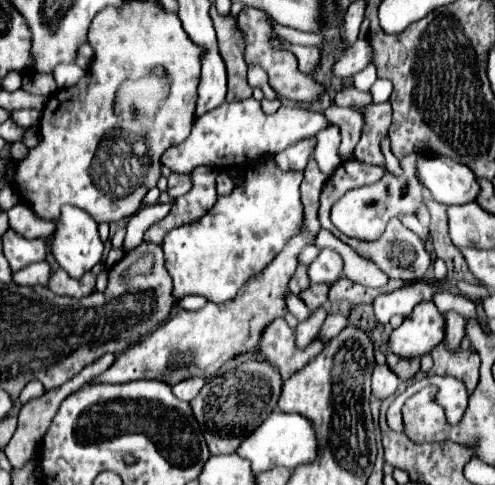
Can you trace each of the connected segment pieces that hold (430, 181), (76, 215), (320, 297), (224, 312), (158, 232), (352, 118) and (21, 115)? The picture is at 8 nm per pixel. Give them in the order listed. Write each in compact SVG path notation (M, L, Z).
M420 156L418 180L440 204L466 204L476 200L478 182L474 172L446 156Z
M64 206L62 214L58 216L58 220L54 220L54 234L50 238L50 252L56 258L56 262L74 278L82 276L84 272L88 272L92 266L96 266L102 258L102 240L98 236L98 228L96 222L90 220L90 216L86 216L86 212L82 212L80 208L74 206Z
M314 284L314 286L306 288L306 290L302 290L300 298L306 302L306 306L310 310L314 310L318 306L324 306L326 298L328 298L328 286L326 284Z
M310 158L310 164L304 170L304 180L300 186L306 230L294 236L294 240L290 240L290 244L286 244L286 248L260 274L252 276L238 290L234 300L226 304L208 302L202 310L196 310L196 312L176 310L176 314L172 314L154 332L150 332L138 344L130 346L126 352L118 354L114 364L106 372L98 374L90 384L126 384L134 380L162 380L174 386L178 380L186 380L190 376L212 378L234 356L254 352L262 328L270 320L278 316L286 316L284 294L288 292L288 280L298 266L296 256L304 246L314 242L314 236L320 230L316 210L318 210L318 196L322 192L324 182L326 182L326 176L320 172L314 158Z
M210 166L196 168L196 172L192 174L192 184L194 188L188 194L174 200L170 214L144 232L146 242L162 244L162 238L166 236L166 232L184 224L192 224L194 220L200 220L216 204L216 170L214 168Z
M332 104L326 110L326 116L332 120L332 124L338 124L340 134L342 134L342 142L340 142L340 158L348 160L360 140L360 132L362 132L362 116L352 110L352 108L340 108L336 104Z
M20 109L11 114L11 119L19 126L28 128L37 125L42 116L41 111L36 109Z

